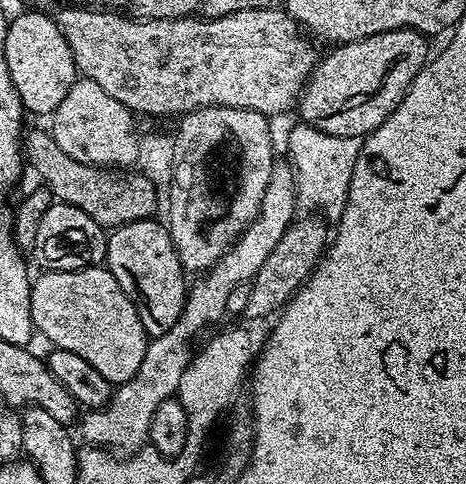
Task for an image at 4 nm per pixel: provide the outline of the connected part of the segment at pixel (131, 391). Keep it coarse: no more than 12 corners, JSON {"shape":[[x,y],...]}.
{"shape":[[275,166],[263,216],[190,284],[141,369],[82,416],[88,444],[135,453],[178,392],[191,342],[227,315],[296,218],[295,172]]}

